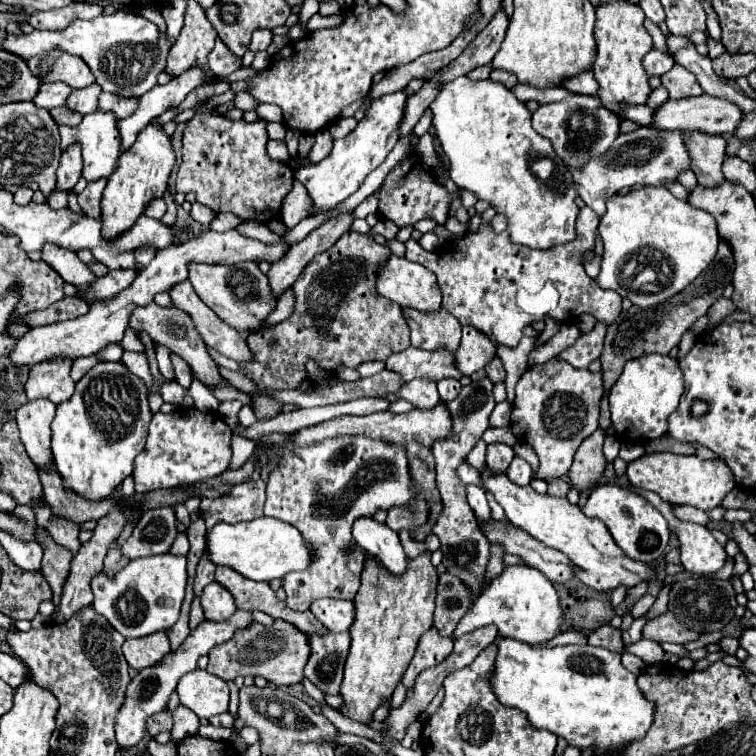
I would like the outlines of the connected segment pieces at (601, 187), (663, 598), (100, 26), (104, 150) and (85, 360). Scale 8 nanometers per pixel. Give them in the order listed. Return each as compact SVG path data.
M640 127L632 133L620 133L614 145L602 157L588 161L578 173L572 171L572 177L578 183L580 199L592 207L598 217L602 217L602 213L606 213L606 199L622 189L632 189L634 185L664 187L666 183L678 181L678 175L688 169L690 153L686 149L686 131Z
M672 584L663 587L660 591L654 605L650 611L644 615L644 619L652 619L652 617L658 617L660 613L664 613L668 609L668 591L670 591Z
M118 11L112 15L100 15L96 19L76 19L64 31L32 31L30 35L8 35L2 49L20 55L22 59L36 57L50 49L62 49L78 55L86 61L102 91L110 91L122 97L140 97L158 85L156 77L166 69L166 59L172 49L172 41L152 21L138 13Z
M94 111L90 115L84 115L82 123L78 127L62 127L60 129L62 145L72 145L72 143L82 143L82 159L84 159L84 169L82 175L86 181L94 181L100 177L110 177L110 173L116 167L116 161L120 157L120 147L122 147L122 137L118 137L118 117L114 113L102 113Z
M90 355L90 357L80 357L80 359L74 359L74 365L72 365L72 379L74 381L80 381L82 375L86 371L90 371L94 365L98 363L98 357L96 355Z

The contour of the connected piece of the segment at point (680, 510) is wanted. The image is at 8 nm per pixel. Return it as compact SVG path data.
M674 505L672 507L672 513L676 517L680 517L680 521L686 521L686 523L702 523L706 525L710 521L710 517L706 515L706 511L700 511L696 507L688 507L688 505Z

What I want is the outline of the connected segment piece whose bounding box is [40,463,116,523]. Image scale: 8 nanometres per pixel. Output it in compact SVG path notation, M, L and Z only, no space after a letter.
M54 463L50 469L40 469L40 481L44 485L46 503L52 509L54 517L62 517L68 521L84 523L88 519L100 519L110 509L114 509L116 501L82 501L82 497L74 497L74 493L66 493L62 489L62 479L58 477L58 469L54 469Z

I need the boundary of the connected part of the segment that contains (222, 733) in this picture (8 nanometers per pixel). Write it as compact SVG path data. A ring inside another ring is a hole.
M201 725L198 735L212 740L228 740L231 736L232 730L230 728L216 727L213 725Z

